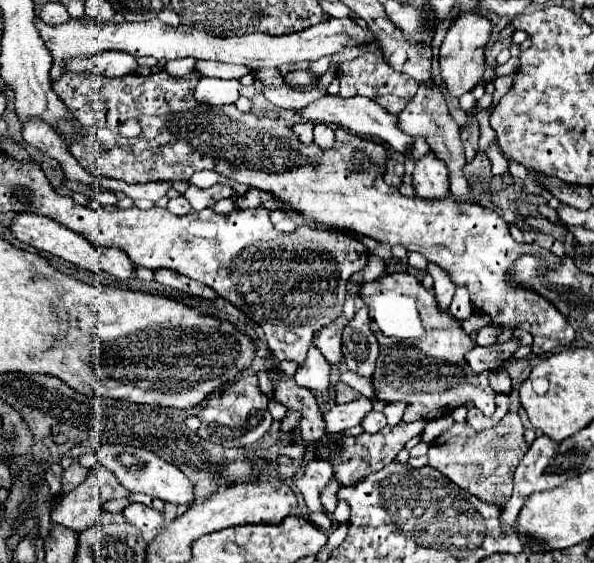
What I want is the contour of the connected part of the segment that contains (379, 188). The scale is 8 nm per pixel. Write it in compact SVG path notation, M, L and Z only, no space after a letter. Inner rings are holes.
M91 71L65 73L59 81L53 83L53 91L69 109L69 117L75 123L79 123L79 131L75 135L61 135L61 139L67 145L69 153L91 175L95 175L93 163L99 163L99 175L121 179L125 183L187 181L193 173L201 169L213 169L223 177L231 177L249 187L271 191L277 199L285 201L287 207L303 213L311 221L337 229L347 229L387 245L399 243L407 251L417 251L423 257L427 257L427 261L437 263L441 269L447 269L457 287L463 285L469 289L473 309L489 315L493 325L501 325L503 331L511 331L519 323L529 321L535 355L547 355L561 349L563 345L571 345L571 341L575 339L575 331L547 299L543 299L533 291L523 291L503 279L505 271L517 259L517 255L535 253L547 259L555 259L555 255L539 247L537 243L517 243L509 235L507 223L495 211L475 203L455 203L451 197L443 199L443 203L403 197L397 191L397 187L389 187L387 183L383 183L383 167L387 161L383 145L343 129L335 131L335 147L329 151L323 151L313 143L303 145L299 143L299 139L293 135L293 131L287 127L283 119L261 121L253 113L239 113L235 105L205 107L195 99L187 99L187 93L193 95L193 89L199 83L199 79L201 79L199 73L191 73L187 77L171 77L165 71L151 73L147 77L141 77L137 73L129 73L123 77L95 75ZM127 119L137 119L141 123L139 137L123 139L119 135L117 131L119 123ZM565 331L569 337L567 343L563 343Z

